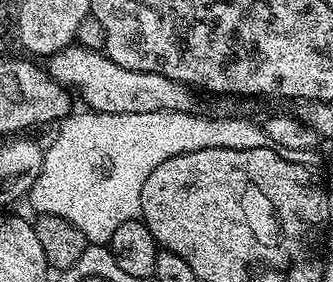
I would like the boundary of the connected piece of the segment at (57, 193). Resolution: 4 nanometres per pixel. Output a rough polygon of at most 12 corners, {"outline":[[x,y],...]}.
{"outline":[[190,111],[58,124],[29,202],[110,244],[161,161],[271,146]]}

